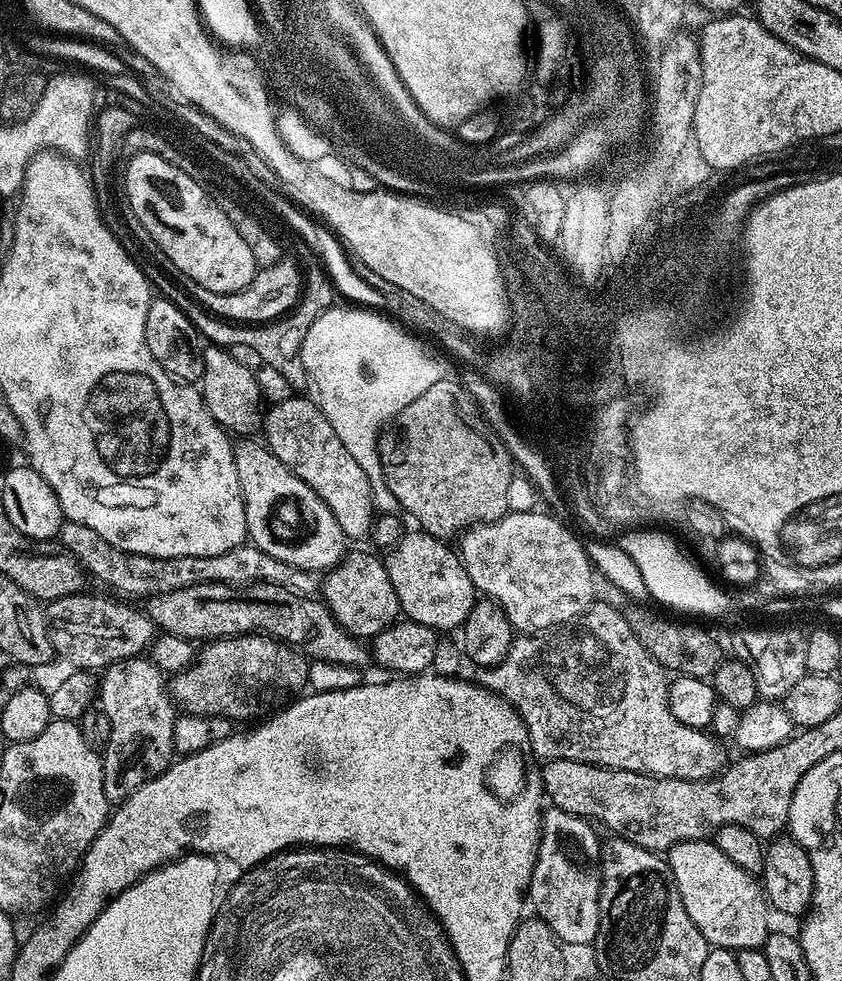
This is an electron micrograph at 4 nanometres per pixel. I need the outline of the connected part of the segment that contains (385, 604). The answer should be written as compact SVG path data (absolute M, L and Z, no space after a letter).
M349 551L323 580L322 600L340 627L350 635L371 638L397 623L401 615L398 594L394 594L394 585L390 582L390 574L385 570L381 557L371 556L368 552Z

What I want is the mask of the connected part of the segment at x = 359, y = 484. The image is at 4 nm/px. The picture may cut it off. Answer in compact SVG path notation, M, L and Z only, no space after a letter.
M293 396L271 405L263 422L267 447L296 477L301 478L326 504L337 519L347 539L364 539L371 533L374 502L368 476L339 441L317 401Z

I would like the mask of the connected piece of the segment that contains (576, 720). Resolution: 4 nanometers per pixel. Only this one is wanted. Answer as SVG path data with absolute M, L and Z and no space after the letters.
M593 603L587 612L583 612L575 620L569 620L567 624L555 630L517 635L513 639L504 660L492 667L481 667L478 674L480 674L480 677L478 677L480 687L488 688L491 692L500 693L501 696L505 696L514 705L520 717L524 719L524 725L532 743L532 751L541 761L580 760L583 764L599 764L602 768L613 770L621 768L647 776L678 778L679 780L710 780L713 776L723 772L726 767L724 748L720 745L723 743L716 736L699 728L686 726L682 722L678 722L678 718L674 718L674 714L668 708L670 680L665 670L640 644L639 638L628 624L627 615L623 611L620 613L618 609L611 608L608 604Z

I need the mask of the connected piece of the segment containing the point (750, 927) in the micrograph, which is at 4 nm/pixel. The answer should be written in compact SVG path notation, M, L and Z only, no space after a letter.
M711 839L687 840L675 844L666 853L668 868L672 871L682 906L690 914L690 922L702 930L709 945L718 948L758 948L770 931L770 905L761 881L742 866L734 866Z

